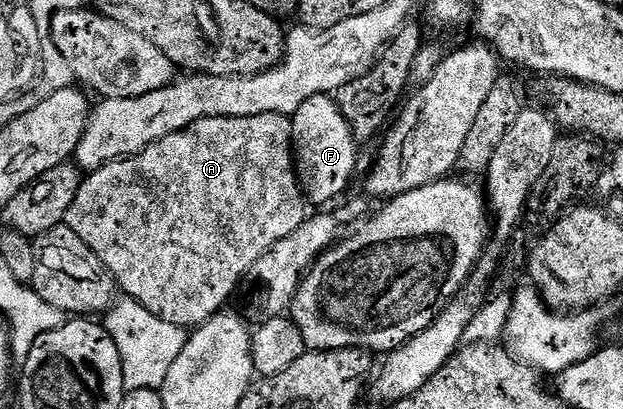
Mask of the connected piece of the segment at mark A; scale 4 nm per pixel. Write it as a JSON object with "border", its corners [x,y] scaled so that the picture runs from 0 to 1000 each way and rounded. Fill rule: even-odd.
{"border":[[[421,279],[398,289],[324,289],[291,323],[278,323],[252,342],[225,377],[177,396],[156,418],[141,423],[127,447],[127,467],[108,521],[106,550],[149,606],[154,626],[165,638],[167,655],[181,672],[189,707],[202,726],[225,738],[246,773],[270,785],[271,792],[295,802],[318,802],[327,787],[345,775],[360,756],[371,729],[371,716],[384,699],[390,677],[401,672],[409,641],[445,587],[457,587],[485,543],[496,531],[496,494],[480,450],[480,428],[474,423],[474,381],[467,355],[467,291],[459,279]]]}

